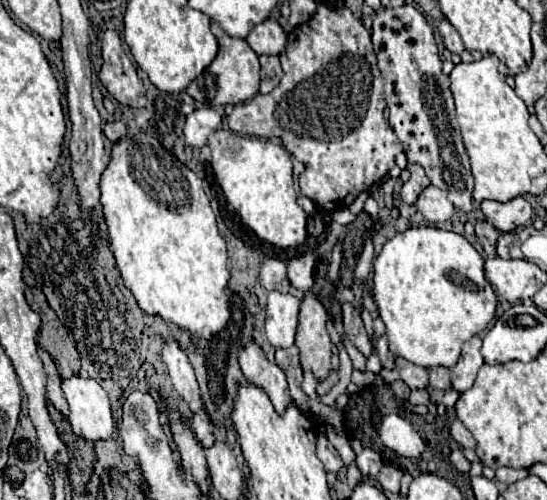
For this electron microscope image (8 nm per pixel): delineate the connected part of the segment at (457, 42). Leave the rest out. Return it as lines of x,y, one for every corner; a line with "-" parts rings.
441,20
441,24
439,24
439,34
441,34
443,44
447,46
447,50
449,50
449,52
453,52
453,54
461,54
461,52
465,50
465,48
463,48
463,42
461,42
459,32
451,26
451,22
449,22
449,20

